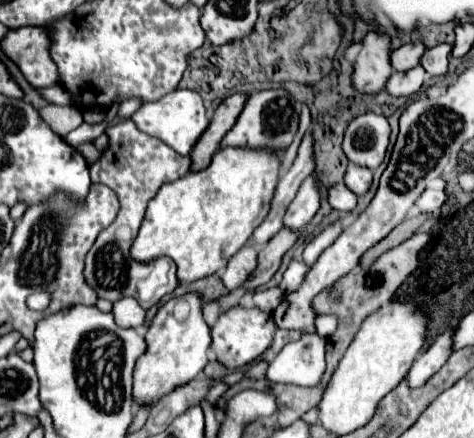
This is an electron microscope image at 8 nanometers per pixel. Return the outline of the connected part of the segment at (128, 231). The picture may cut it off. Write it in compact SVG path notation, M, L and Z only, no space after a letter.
M125 120L117 126L107 128L107 136L109 136L109 148L93 166L89 166L89 170L91 170L91 180L109 186L117 194L121 202L121 210L115 222L99 234L93 248L89 250L83 274L85 274L87 284L99 294L99 298L117 302L125 296L131 296L145 310L149 310L165 294L173 292L179 286L179 280L175 274L177 266L171 258L155 258L153 262L137 262L129 258L129 248L141 228L149 200L159 192L163 184L179 180L183 174L189 174L191 158L179 156L173 148L167 148L167 144L163 144L159 138L147 136L135 126L133 120Z

